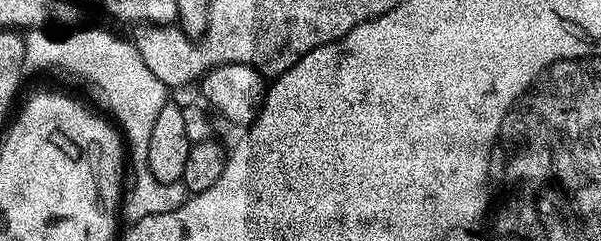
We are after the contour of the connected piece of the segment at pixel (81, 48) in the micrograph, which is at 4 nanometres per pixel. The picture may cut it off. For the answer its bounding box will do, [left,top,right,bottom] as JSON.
[25,28,189,225]

